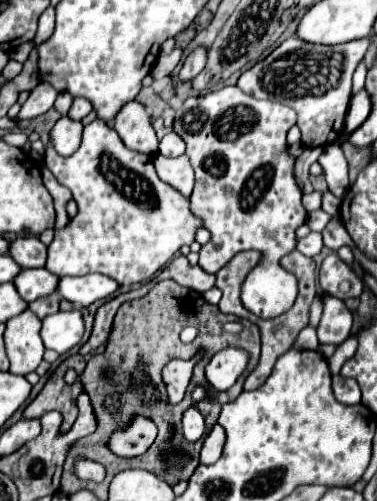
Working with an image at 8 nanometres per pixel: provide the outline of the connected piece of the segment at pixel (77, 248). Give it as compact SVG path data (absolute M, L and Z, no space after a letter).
M94 120L84 128L82 144L72 156L60 156L52 146L46 146L46 168L56 180L72 192L78 204L78 214L70 222L54 232L54 242L48 246L46 270L56 276L84 276L100 272L114 278L120 286L132 286L150 280L166 262L170 262L182 246L190 246L194 236L204 224L192 214L190 198L178 194L174 186L162 182L152 166L152 158L140 152L128 150L114 128L102 120Z

